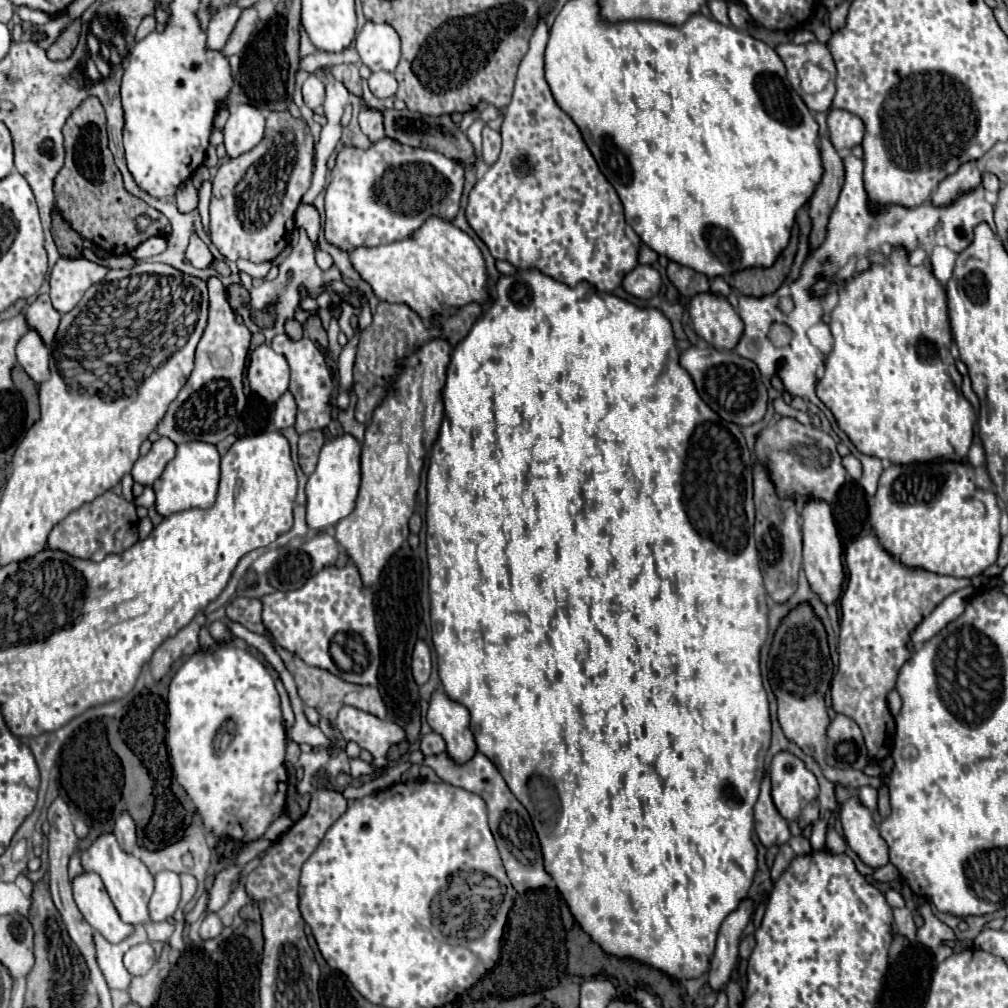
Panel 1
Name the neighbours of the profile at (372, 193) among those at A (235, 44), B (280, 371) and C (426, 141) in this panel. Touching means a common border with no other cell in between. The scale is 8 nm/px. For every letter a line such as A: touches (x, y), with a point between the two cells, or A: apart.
A: apart
B: apart
C: touches (426, 149)

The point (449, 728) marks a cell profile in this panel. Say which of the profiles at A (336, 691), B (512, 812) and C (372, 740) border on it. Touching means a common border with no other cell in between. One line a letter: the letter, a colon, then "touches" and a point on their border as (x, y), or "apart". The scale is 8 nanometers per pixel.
A: apart
B: touches (456, 761)
C: apart

